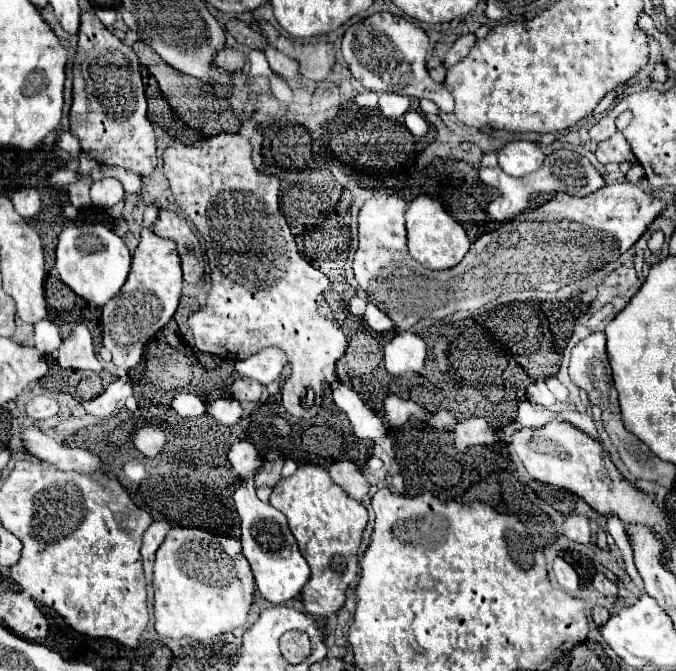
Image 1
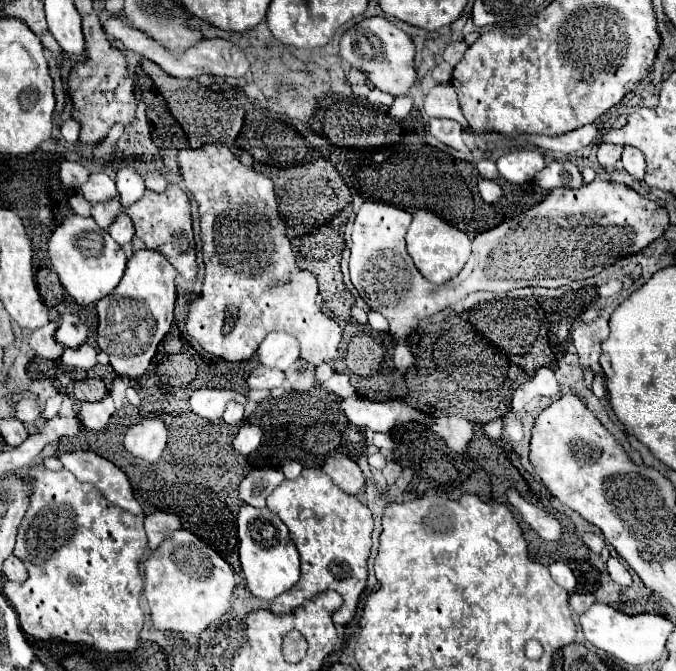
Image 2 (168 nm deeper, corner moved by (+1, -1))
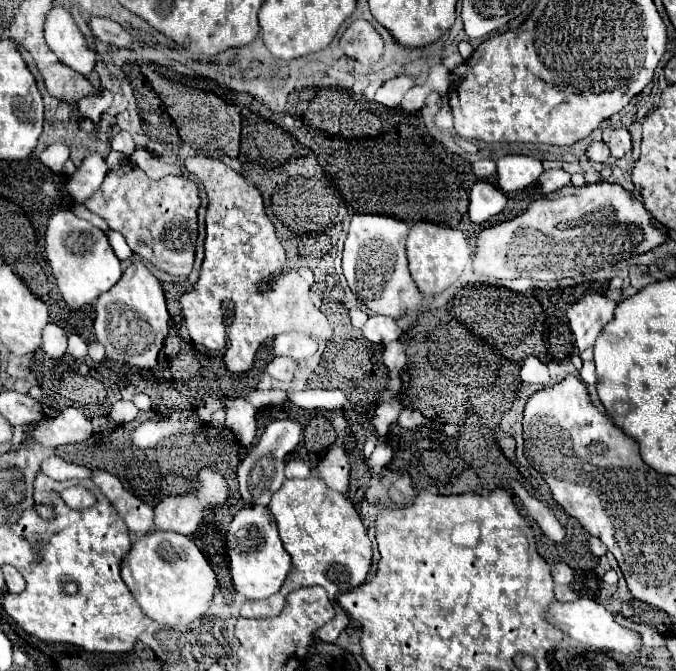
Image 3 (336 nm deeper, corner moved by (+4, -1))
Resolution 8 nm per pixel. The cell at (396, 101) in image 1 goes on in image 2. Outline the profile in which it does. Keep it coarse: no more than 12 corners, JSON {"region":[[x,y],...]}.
{"region":[[400,96],[390,104],[394,118],[404,118],[412,110],[412,98]]}

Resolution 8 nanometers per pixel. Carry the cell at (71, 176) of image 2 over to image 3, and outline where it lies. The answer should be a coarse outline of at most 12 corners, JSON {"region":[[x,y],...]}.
{"region":[[51,144],[39,156],[53,172],[63,172],[69,146]]}

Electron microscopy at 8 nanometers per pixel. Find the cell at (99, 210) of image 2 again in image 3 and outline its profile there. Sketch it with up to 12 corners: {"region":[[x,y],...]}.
{"region":[[125,160],[85,206],[133,254],[191,274],[199,188]]}

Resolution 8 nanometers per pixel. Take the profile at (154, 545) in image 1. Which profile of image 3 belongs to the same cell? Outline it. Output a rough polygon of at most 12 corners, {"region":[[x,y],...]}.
{"region":[[203,468],[187,494],[155,506],[155,530],[185,536],[229,498],[219,472]]}

